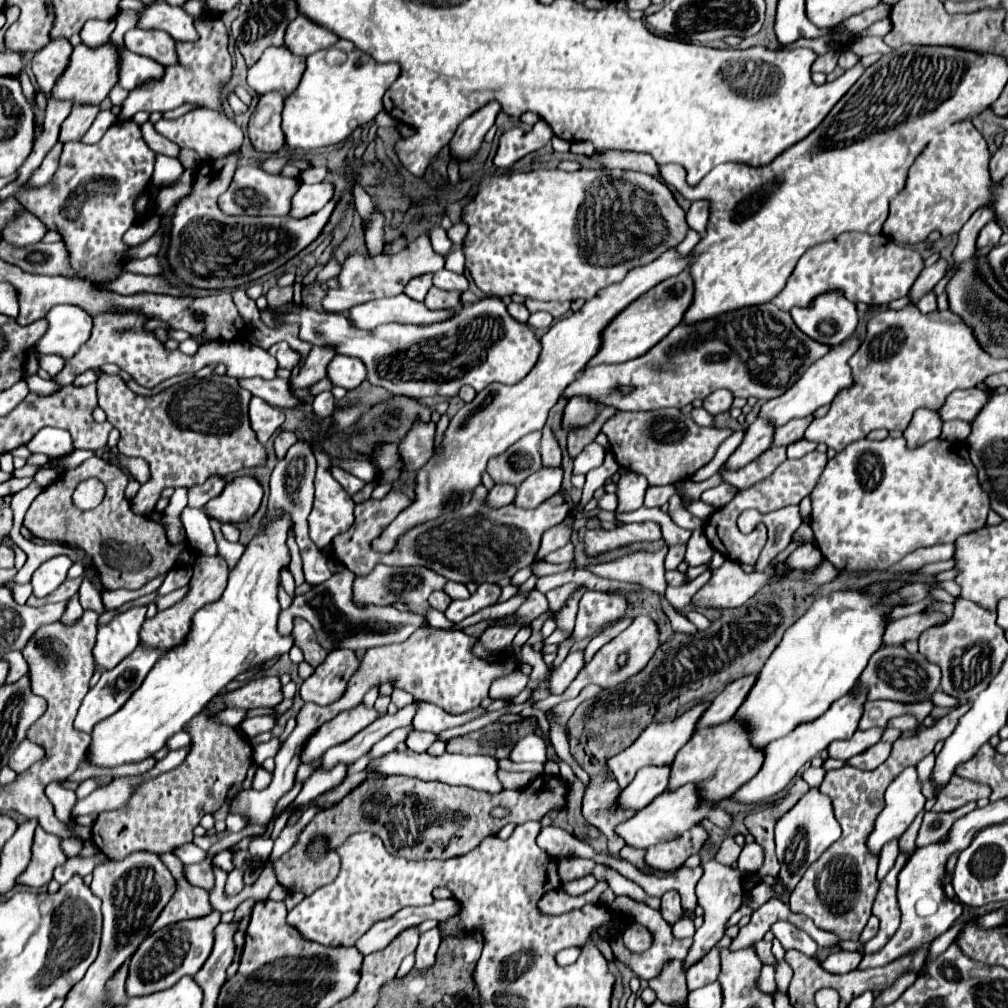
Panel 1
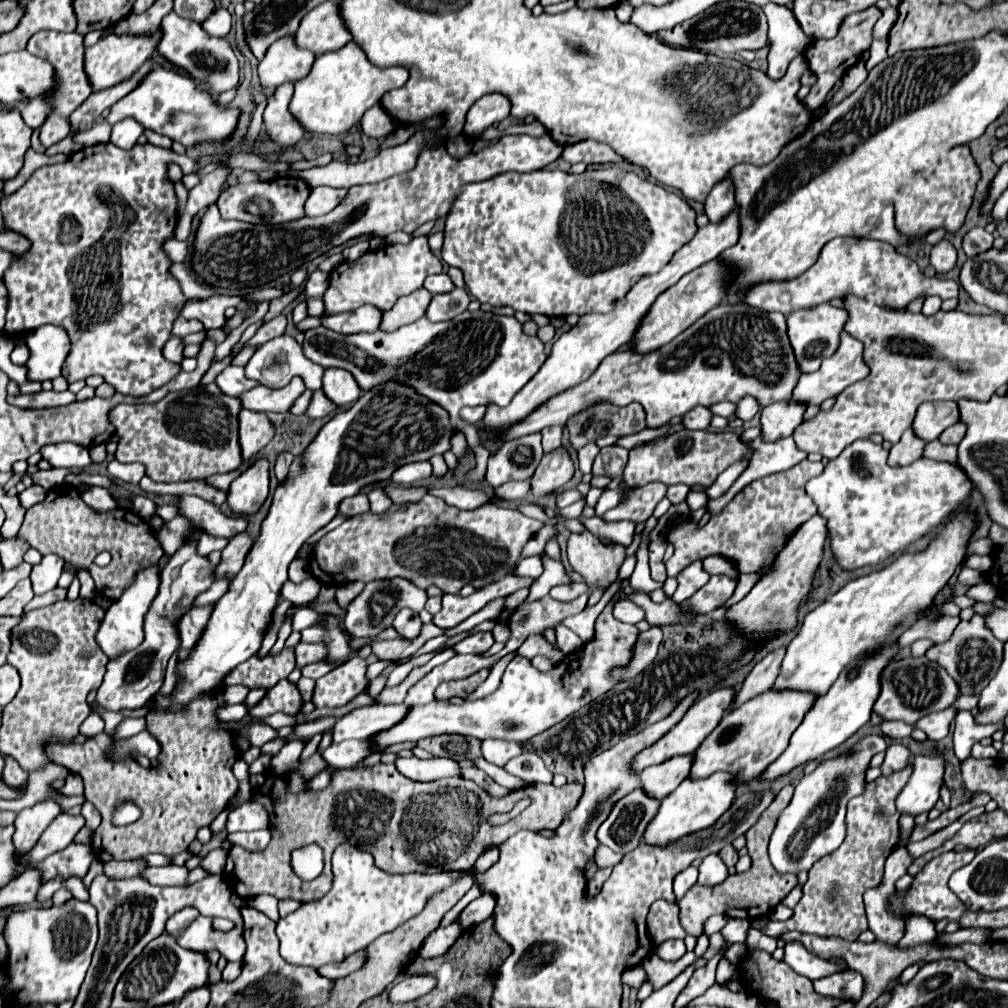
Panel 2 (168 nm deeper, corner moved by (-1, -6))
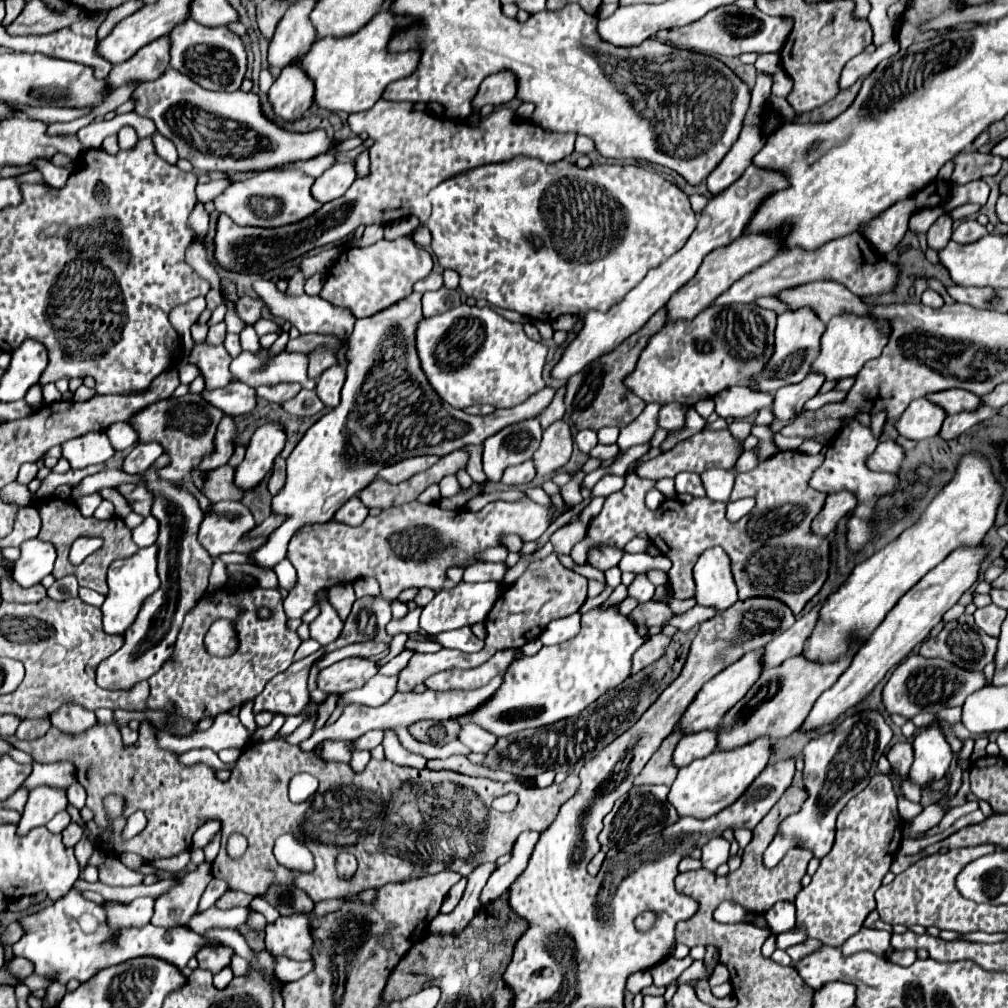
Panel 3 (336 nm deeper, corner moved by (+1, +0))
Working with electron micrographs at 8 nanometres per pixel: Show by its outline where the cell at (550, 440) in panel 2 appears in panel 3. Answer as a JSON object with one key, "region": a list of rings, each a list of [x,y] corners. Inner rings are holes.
{"region":[[[560,390],[560,392],[556,394],[556,398],[552,400],[552,404],[540,414],[538,420],[540,420],[540,424],[542,424],[542,430],[546,430],[546,426],[550,426],[550,424],[554,424],[554,422],[558,422],[558,420],[564,418],[564,402],[562,402],[564,392],[566,392],[566,390]]]}

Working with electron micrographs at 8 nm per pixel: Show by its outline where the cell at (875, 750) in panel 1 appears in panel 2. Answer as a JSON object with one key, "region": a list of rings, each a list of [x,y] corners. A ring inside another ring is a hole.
{"region":[[[892,744],[886,750],[886,760],[882,764],[884,774],[894,774],[904,770],[910,764],[910,750],[902,744]]]}

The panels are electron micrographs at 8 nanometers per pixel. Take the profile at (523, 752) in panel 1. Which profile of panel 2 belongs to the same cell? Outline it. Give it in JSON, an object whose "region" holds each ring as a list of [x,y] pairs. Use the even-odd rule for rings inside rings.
{"region":[[[482,740],[482,758],[496,764],[504,766],[510,758],[522,754],[520,744],[508,744],[506,740]]]}

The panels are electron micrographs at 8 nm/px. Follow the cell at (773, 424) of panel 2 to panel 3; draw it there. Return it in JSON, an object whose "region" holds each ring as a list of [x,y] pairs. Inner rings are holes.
{"region":[[[808,374],[802,382],[798,384],[790,384],[790,386],[784,386],[782,390],[778,390],[774,394],[774,404],[772,404],[772,412],[774,412],[774,418],[776,420],[792,420],[800,410],[802,406],[818,394],[820,386],[824,384],[826,378],[822,378],[822,374]]]}

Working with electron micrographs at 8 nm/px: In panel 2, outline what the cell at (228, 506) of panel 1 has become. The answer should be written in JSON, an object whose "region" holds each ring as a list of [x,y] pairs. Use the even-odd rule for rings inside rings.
{"region":[[[258,458],[244,470],[228,490],[228,506],[232,512],[254,514],[268,498],[268,460]]]}

